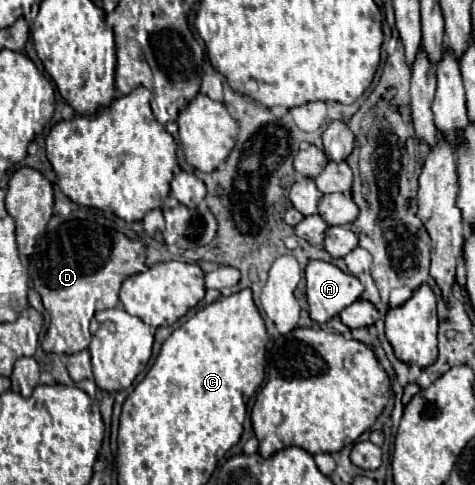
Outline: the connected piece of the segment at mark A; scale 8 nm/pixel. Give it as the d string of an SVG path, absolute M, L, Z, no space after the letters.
M309 261L305 277L309 315L317 323L339 315L347 305L357 301L365 289L355 275L343 273L339 267L325 261Z

